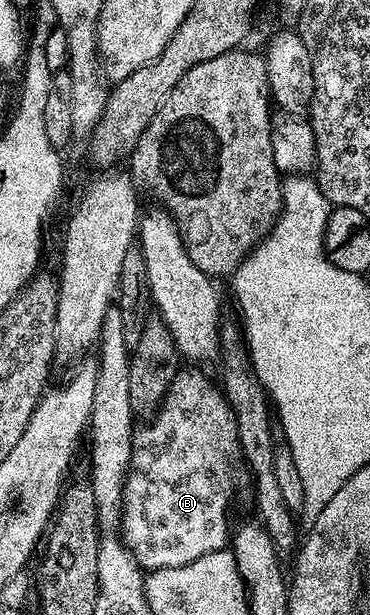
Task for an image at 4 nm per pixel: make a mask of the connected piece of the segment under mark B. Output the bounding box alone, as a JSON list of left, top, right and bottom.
[119,369,241,572]

